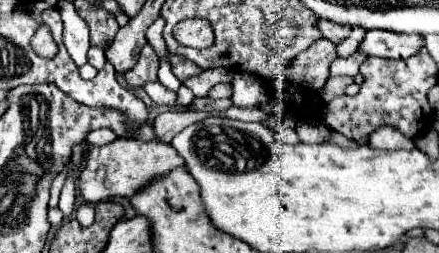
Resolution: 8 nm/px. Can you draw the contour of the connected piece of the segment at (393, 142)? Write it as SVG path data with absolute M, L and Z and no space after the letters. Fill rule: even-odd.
M380 127L378 131L374 131L374 135L366 141L366 147L372 149L384 149L384 151L396 151L396 149L414 149L414 141L404 137L400 131L396 131L394 127Z

